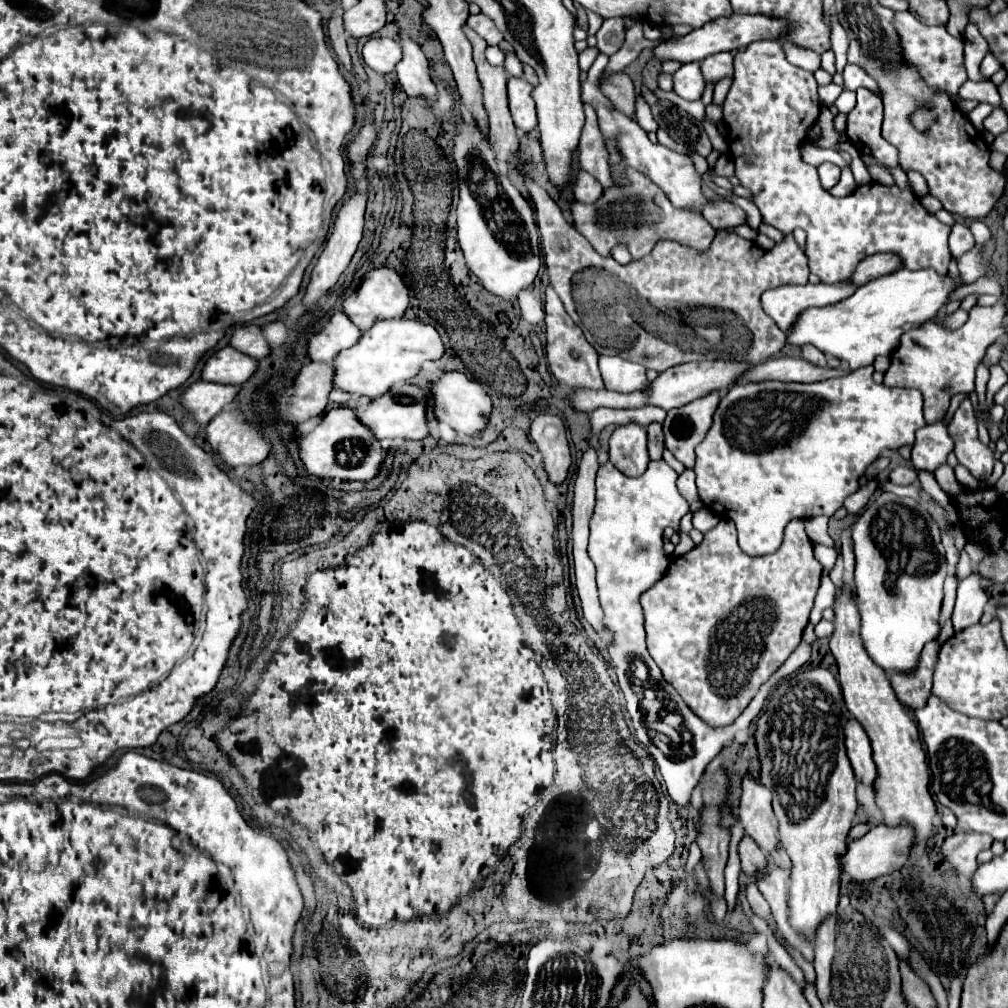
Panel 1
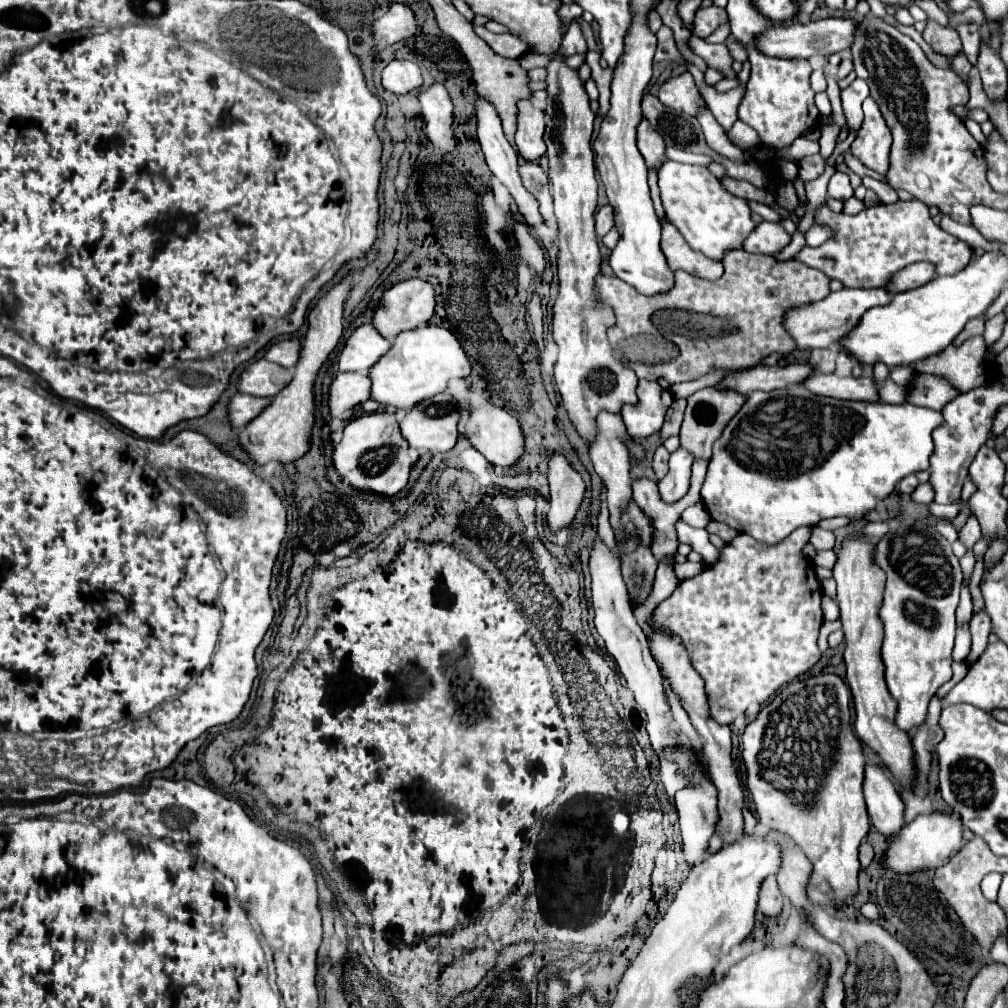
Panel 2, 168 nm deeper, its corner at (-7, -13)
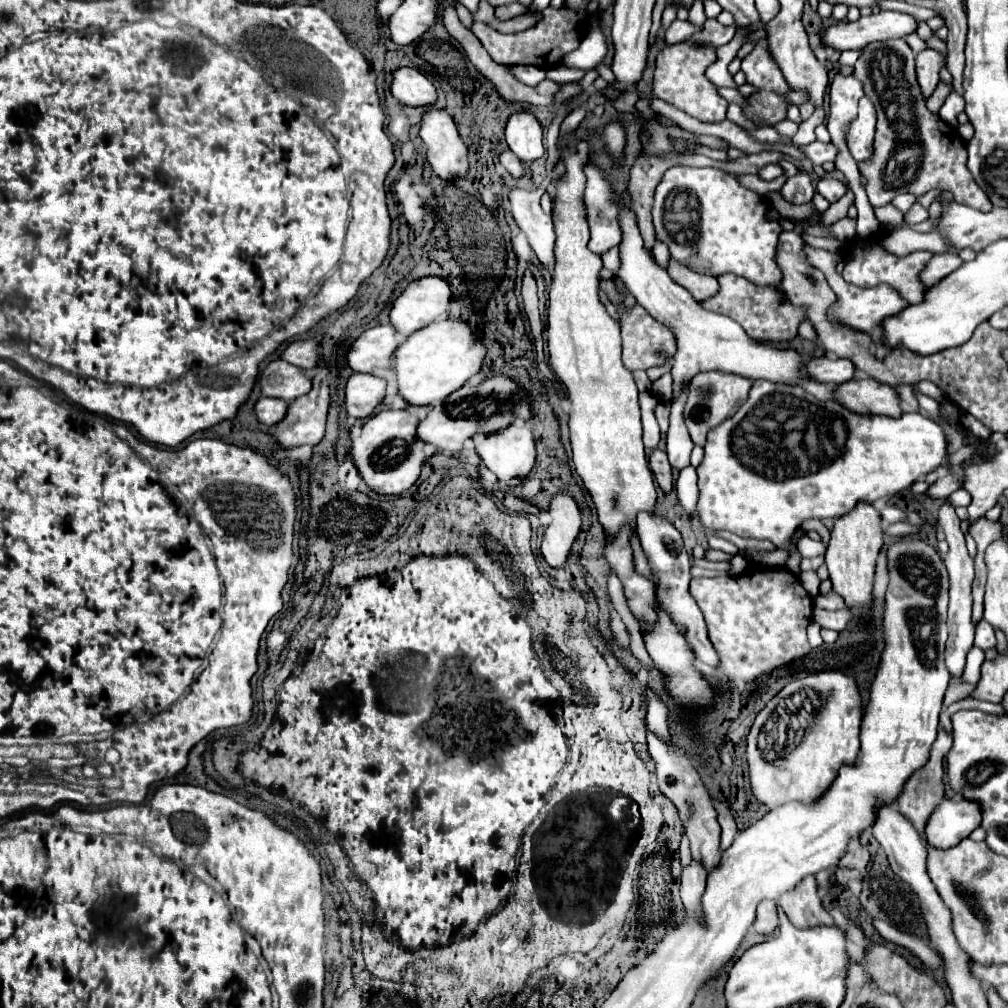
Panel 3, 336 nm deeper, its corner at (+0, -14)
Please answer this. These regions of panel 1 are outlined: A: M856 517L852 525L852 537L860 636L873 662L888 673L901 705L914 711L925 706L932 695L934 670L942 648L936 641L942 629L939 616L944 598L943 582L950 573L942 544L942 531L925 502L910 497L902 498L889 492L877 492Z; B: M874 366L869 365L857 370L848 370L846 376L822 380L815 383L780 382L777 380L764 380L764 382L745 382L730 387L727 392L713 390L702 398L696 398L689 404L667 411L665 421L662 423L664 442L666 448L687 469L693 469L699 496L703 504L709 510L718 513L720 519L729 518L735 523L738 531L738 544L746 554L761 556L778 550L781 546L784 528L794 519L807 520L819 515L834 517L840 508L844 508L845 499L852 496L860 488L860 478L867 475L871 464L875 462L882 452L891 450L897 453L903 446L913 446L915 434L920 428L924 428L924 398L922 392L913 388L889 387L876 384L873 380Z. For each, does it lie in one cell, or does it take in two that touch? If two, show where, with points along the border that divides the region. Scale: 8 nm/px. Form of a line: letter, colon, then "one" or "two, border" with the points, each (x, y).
A: two, border (935, 641), (931, 640), (921, 650), (918, 666), (912, 673), (893, 672), (888, 674)
B: two, border (723, 392), (712, 415), (712, 424), (704, 438), (695, 447), (695, 460), (692, 467)

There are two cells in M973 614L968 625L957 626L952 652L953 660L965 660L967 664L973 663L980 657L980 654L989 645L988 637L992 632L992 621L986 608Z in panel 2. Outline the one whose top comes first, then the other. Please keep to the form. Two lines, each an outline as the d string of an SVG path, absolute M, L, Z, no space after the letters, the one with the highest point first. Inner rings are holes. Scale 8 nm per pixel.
M986 608L973 614L974 616L968 624L971 646L965 660L967 664L973 663L973 661L976 661L980 657L980 654L989 645L988 637L992 632L992 621L988 612L986 612Z
M957 626L957 635L955 637L954 648L952 652L953 660L966 660L966 657L970 651L970 646L971 636L969 626Z

